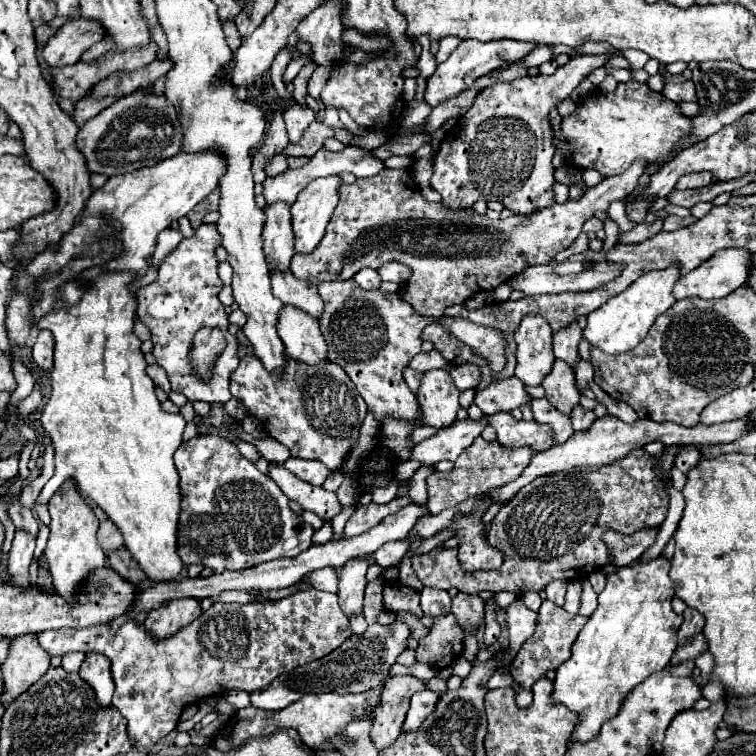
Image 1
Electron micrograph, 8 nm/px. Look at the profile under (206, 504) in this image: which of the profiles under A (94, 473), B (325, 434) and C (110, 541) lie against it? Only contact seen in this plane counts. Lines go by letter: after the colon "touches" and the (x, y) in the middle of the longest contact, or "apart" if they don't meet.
A: touches (180, 503)
B: apart
C: apart

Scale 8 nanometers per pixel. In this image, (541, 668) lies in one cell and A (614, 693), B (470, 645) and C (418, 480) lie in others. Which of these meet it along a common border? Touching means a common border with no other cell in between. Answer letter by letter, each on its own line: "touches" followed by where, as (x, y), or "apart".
A: touches (573, 644)
B: apart
C: apart

